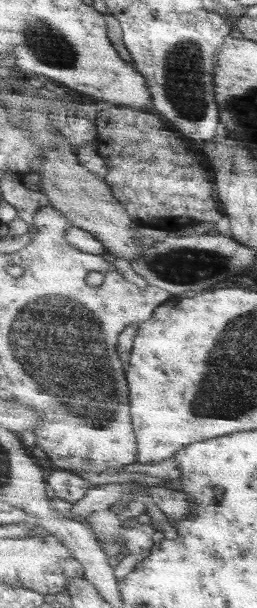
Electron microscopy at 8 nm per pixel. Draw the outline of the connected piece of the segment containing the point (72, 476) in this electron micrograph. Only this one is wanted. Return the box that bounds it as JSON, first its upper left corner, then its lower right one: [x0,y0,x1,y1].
[49,469,96,505]

